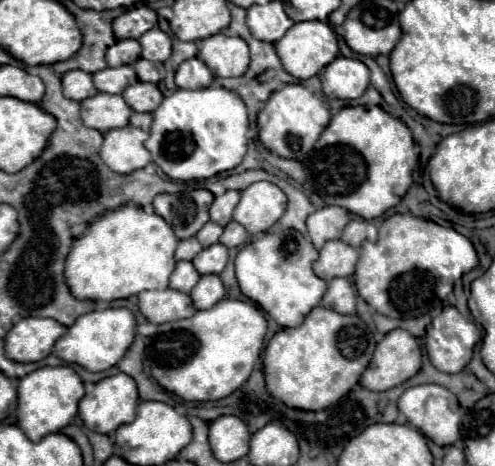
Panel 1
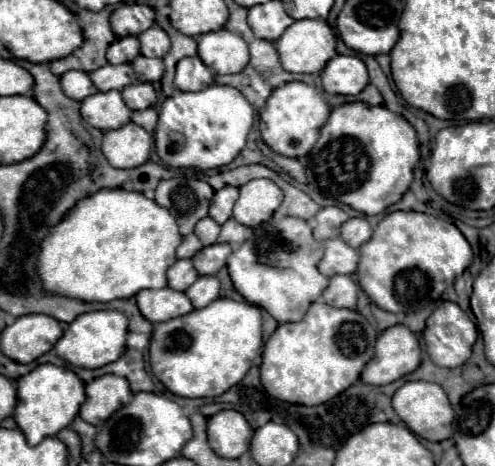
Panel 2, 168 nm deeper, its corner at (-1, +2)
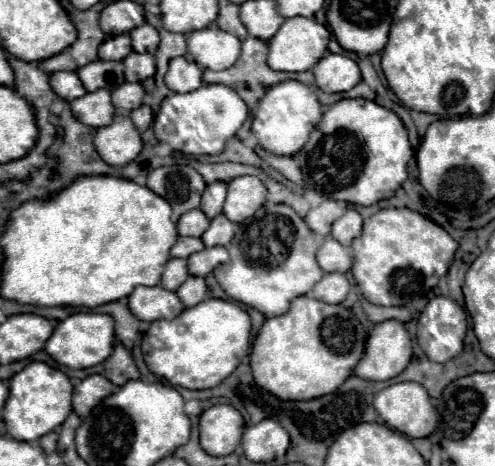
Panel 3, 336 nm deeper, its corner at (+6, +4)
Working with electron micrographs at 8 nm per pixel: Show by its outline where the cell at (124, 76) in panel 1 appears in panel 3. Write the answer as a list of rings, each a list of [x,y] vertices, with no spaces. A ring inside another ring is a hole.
[[[96,60],[78,70],[78,76],[88,92],[94,90],[116,90],[124,82],[124,64],[122,62],[106,62]]]

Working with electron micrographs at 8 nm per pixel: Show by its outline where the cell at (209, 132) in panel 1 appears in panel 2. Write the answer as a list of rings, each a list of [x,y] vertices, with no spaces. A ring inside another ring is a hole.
[[[211,84],[201,92],[175,92],[161,104],[155,146],[159,158],[175,168],[219,168],[243,148],[253,124],[253,106],[233,86]]]

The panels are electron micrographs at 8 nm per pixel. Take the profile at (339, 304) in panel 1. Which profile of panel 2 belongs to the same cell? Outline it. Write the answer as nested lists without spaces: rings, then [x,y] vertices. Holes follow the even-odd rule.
[[[333,276],[329,280],[327,290],[321,294],[323,302],[331,306],[343,306],[343,308],[355,308],[357,302],[357,284],[351,276]]]

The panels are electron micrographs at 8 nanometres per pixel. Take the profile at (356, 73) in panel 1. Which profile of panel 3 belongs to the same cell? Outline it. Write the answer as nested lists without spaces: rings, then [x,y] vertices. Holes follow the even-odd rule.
[[[332,52],[322,56],[312,72],[316,76],[316,86],[324,92],[348,92],[362,80],[360,68],[352,58]]]

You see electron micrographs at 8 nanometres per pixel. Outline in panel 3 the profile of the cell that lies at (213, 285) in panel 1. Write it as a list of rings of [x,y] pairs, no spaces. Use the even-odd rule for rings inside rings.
[[[188,276],[188,280],[176,290],[176,294],[184,302],[184,306],[190,308],[190,306],[200,304],[206,298],[208,288],[206,288],[206,282],[202,276]]]

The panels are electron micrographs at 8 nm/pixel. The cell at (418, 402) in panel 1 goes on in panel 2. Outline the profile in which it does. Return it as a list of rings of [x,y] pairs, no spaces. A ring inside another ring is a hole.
[[[407,382],[403,384],[391,398],[391,406],[397,416],[405,422],[405,426],[423,440],[441,442],[451,438],[451,422],[453,422],[453,408],[447,400],[445,390],[433,382]]]

